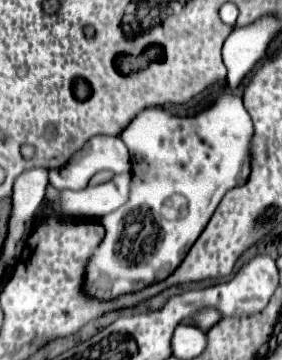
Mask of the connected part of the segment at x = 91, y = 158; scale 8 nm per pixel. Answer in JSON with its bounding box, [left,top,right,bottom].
[49,137,131,189]

